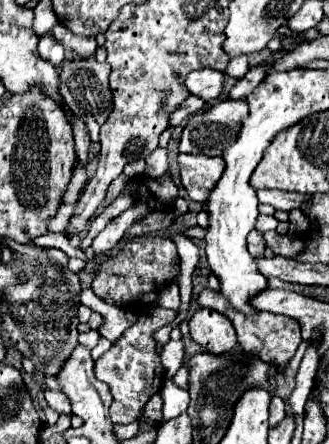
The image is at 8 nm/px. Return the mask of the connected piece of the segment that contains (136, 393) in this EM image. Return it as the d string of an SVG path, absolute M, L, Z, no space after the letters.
M167 308L143 310L139 320L133 326L129 326L123 332L123 336L103 356L95 360L95 378L105 382L113 394L113 404L111 404L113 424L135 422L141 416L141 410L147 404L147 400L163 388L165 370L161 366L159 350L157 350L157 342L153 340L153 334L169 322L173 322L173 310Z

